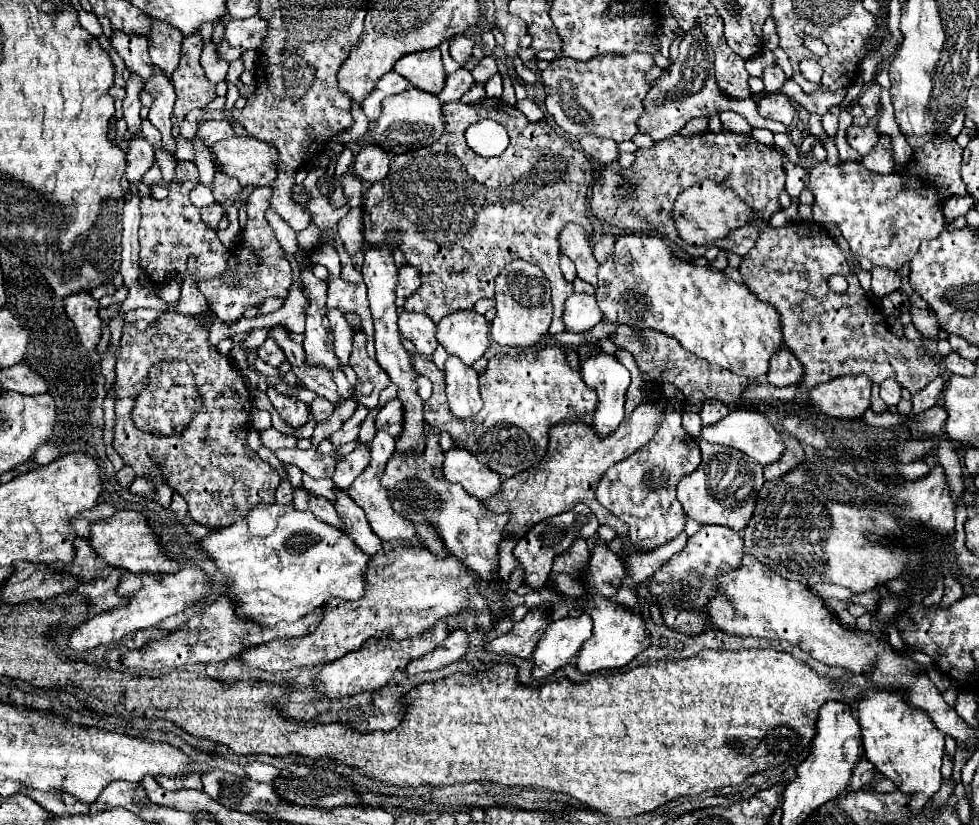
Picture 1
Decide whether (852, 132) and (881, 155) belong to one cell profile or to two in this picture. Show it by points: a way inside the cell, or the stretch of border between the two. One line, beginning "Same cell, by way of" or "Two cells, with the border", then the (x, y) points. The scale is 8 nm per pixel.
Two cells, with the border (862, 156), (868, 155), (869, 151), (871, 151), (871, 149), (873, 149), (874, 146), (876, 146), (876, 144), (879, 142), (879, 134)

